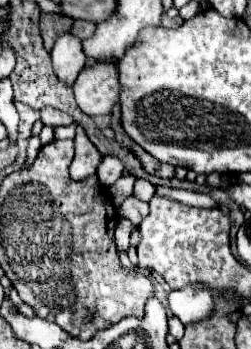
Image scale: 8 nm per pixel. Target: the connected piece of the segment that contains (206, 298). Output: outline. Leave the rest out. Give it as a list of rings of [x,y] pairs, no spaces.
[[[192,285],[182,291],[172,291],[168,295],[170,311],[188,325],[190,321],[202,321],[212,313],[212,293],[204,285]]]

